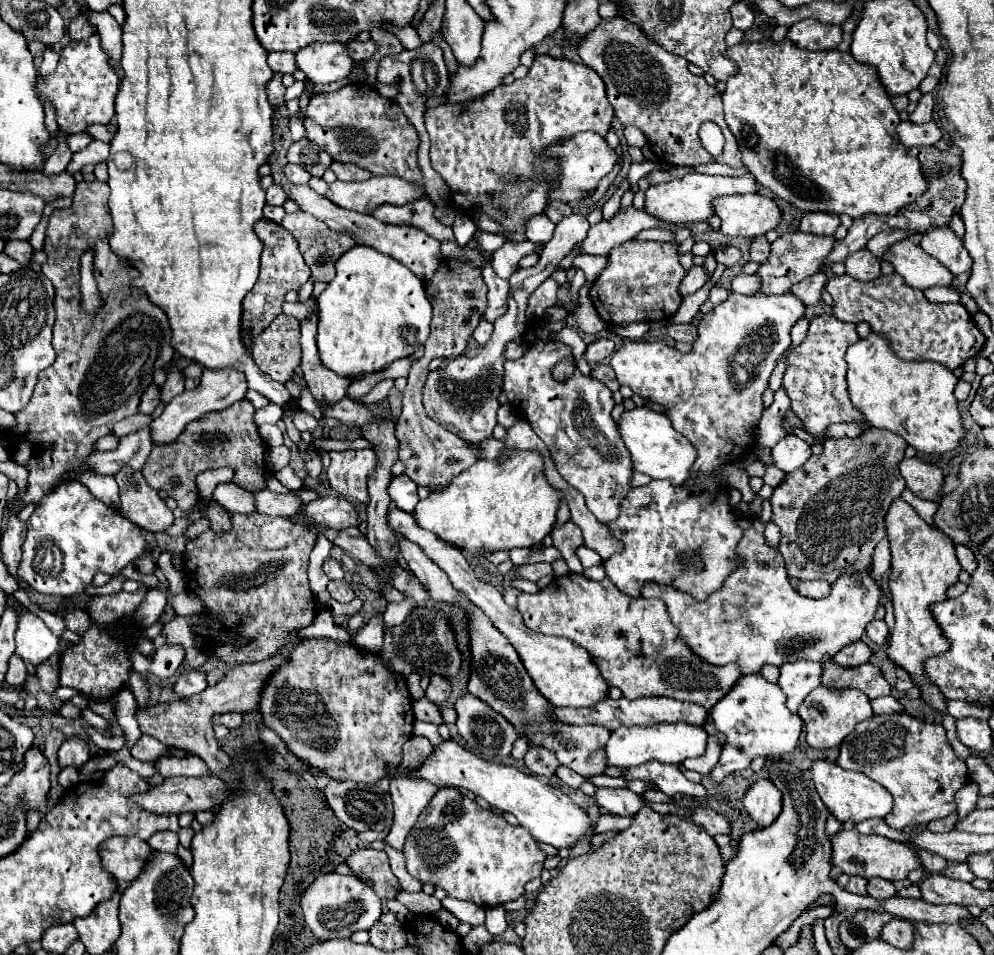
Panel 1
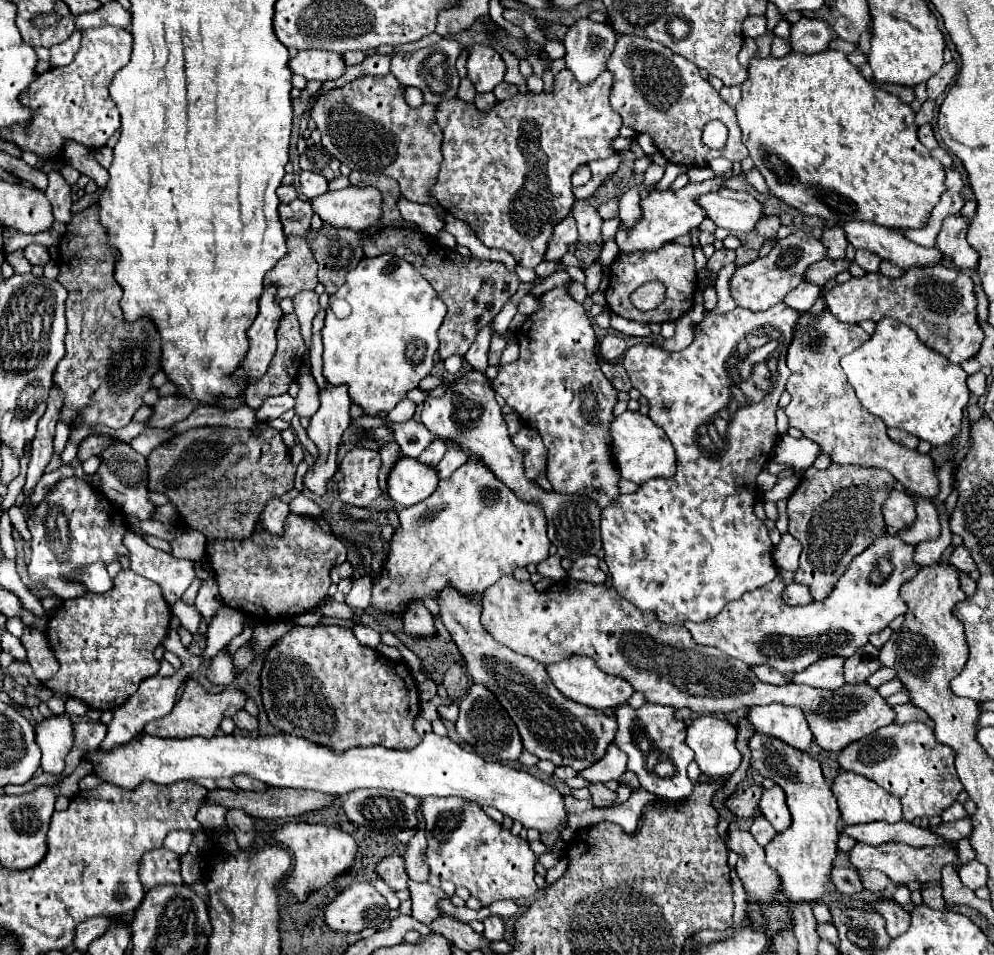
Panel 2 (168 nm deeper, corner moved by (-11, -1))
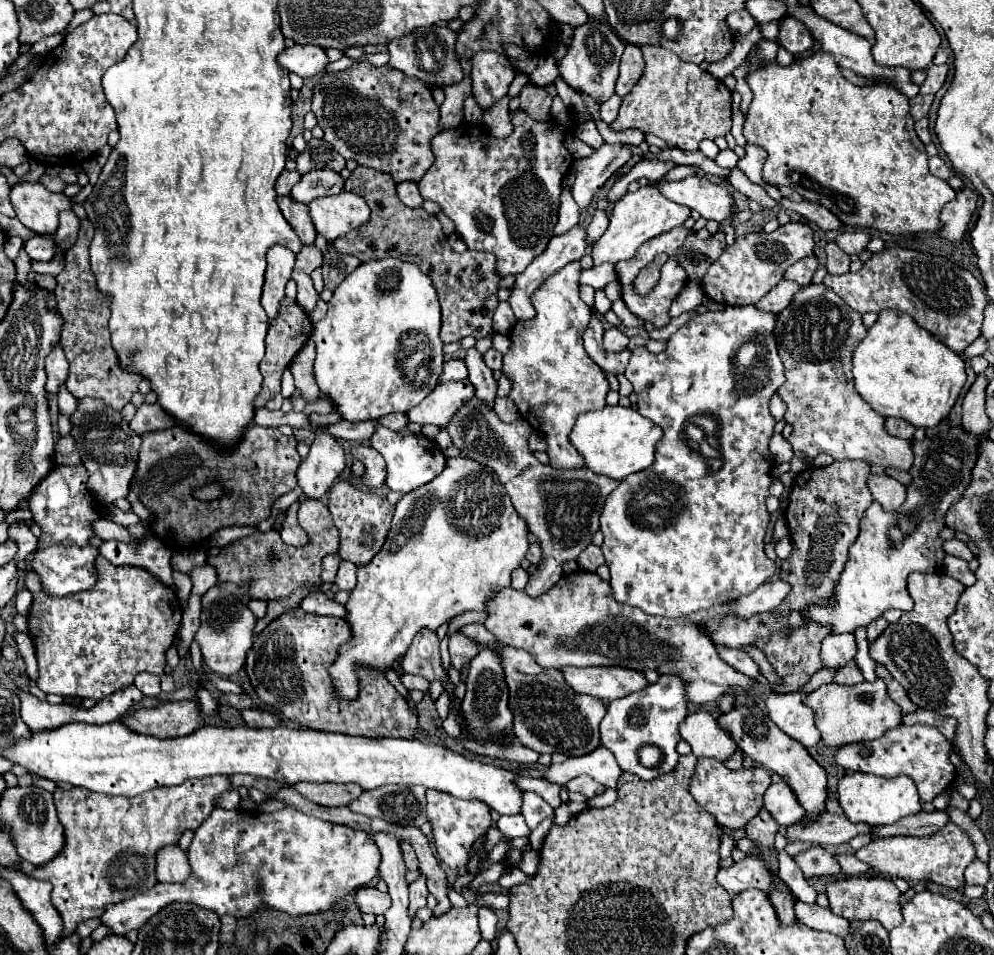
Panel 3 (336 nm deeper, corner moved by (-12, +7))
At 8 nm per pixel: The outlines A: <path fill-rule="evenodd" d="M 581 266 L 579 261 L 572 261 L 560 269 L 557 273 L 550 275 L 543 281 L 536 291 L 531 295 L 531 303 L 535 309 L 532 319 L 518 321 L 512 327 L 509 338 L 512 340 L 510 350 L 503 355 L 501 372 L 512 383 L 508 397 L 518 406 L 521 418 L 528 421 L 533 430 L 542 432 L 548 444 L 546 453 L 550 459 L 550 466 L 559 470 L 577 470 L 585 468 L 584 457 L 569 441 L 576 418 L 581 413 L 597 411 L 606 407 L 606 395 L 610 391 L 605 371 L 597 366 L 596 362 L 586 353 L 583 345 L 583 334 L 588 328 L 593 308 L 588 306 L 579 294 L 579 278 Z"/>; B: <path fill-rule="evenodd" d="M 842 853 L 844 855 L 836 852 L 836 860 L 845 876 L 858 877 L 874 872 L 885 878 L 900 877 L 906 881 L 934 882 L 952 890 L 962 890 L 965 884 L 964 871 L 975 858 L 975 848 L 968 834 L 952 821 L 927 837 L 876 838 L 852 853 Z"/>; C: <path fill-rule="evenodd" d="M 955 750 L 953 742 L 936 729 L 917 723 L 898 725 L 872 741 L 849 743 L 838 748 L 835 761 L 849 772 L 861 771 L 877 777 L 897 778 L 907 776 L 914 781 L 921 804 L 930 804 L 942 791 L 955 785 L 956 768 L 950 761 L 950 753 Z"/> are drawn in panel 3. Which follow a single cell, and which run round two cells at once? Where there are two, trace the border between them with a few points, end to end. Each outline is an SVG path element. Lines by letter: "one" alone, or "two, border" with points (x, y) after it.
A: one
B: two, border (853, 852), (863, 860), (872, 871)
C: one

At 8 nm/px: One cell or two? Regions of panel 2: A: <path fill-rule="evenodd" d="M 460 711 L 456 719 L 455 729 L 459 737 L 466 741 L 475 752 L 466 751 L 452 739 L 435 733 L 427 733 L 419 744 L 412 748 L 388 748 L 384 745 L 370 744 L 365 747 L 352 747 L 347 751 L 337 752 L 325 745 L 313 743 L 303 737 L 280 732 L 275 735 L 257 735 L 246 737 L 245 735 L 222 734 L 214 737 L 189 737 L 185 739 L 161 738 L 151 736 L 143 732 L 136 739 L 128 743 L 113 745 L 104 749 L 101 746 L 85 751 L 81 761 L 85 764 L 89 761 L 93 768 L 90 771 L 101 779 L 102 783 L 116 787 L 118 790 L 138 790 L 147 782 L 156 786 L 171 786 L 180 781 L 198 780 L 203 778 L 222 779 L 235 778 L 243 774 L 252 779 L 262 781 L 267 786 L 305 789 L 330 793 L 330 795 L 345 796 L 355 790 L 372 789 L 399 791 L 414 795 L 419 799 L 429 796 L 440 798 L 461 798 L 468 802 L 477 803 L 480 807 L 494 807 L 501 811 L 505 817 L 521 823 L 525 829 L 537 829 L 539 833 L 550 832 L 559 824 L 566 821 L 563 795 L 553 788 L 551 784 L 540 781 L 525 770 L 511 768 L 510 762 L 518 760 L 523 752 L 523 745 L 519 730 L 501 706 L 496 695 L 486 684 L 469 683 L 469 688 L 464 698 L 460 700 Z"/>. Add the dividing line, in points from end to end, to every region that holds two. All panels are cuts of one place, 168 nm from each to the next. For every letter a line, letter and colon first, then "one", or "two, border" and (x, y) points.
A: two, border (475, 753), (479, 753), (483, 757), (494, 761), (508, 763)

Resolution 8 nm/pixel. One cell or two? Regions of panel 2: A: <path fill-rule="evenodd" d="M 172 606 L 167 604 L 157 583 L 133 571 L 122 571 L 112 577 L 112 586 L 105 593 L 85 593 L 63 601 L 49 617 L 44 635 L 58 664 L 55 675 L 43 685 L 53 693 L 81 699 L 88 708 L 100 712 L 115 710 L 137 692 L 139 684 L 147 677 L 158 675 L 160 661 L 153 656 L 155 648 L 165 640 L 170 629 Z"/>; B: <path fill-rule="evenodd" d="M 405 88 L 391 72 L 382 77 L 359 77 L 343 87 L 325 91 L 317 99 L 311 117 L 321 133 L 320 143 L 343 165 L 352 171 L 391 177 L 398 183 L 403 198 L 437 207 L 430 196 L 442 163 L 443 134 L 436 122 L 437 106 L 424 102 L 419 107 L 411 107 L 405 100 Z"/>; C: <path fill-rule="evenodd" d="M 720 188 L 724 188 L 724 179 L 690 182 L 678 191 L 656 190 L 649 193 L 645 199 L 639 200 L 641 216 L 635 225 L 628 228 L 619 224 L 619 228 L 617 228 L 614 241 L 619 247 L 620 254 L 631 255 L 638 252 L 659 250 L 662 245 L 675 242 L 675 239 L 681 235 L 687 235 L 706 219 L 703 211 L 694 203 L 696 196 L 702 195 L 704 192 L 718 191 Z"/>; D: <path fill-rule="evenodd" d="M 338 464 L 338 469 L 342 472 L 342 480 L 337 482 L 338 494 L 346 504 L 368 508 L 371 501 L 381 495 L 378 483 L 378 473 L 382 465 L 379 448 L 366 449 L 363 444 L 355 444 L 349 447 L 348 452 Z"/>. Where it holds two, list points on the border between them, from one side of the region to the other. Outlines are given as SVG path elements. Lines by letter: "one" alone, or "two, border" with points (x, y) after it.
A: one
B: one
C: one
D: one

